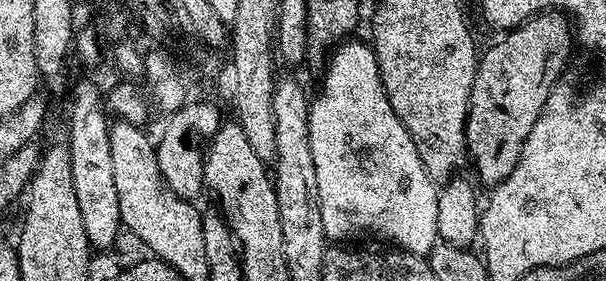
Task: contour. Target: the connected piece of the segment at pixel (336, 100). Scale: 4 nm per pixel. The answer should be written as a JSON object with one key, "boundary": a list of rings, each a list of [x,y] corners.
{"boundary":[[[356,38],[349,39],[331,53],[324,74],[324,89],[321,90],[317,100],[315,97],[311,101],[308,110],[308,133],[310,134],[310,150],[314,154],[314,170],[318,170],[318,198],[322,206],[322,230],[325,237],[332,242],[356,242],[352,240],[368,240],[373,236],[376,240],[389,240],[392,243],[389,245],[397,249],[413,252],[416,256],[427,257],[438,243],[438,185],[430,178],[416,149],[416,141],[406,130],[406,126],[402,126],[398,114],[394,114],[390,106],[384,83],[380,80],[380,67],[376,61],[376,53],[367,43],[359,44]]]}

